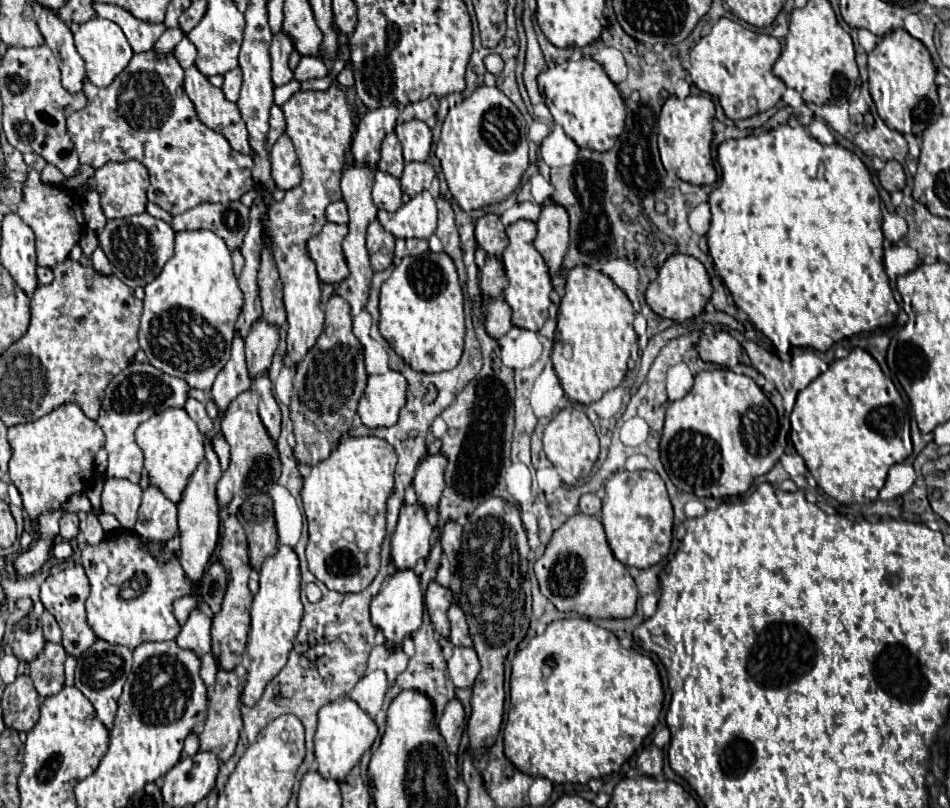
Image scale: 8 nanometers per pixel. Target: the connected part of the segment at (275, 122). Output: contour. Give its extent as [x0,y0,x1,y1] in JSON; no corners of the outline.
[266,104,286,148]

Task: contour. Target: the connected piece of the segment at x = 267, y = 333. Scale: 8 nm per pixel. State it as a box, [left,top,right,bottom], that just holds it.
[246,318,278,376]

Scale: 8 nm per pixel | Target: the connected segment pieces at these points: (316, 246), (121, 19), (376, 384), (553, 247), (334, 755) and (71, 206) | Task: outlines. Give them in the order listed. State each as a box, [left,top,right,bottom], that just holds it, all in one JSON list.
[[308,222,350,284],[92,2,166,53],[358,370,406,428],[534,200,568,276],[314,696,378,782],[16,170,86,268]]

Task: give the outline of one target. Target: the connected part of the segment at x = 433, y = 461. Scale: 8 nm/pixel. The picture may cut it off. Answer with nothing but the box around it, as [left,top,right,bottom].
[414,452,446,510]

